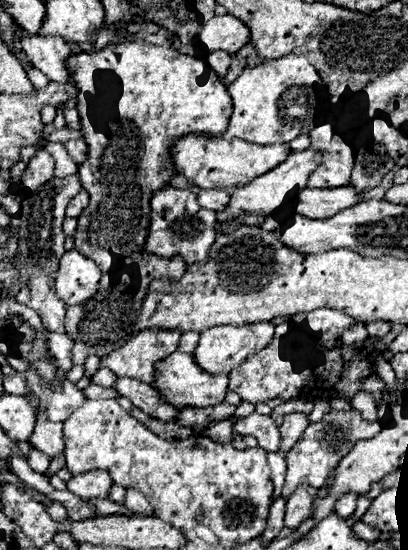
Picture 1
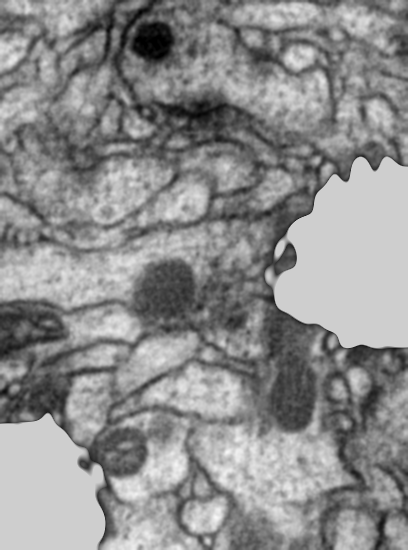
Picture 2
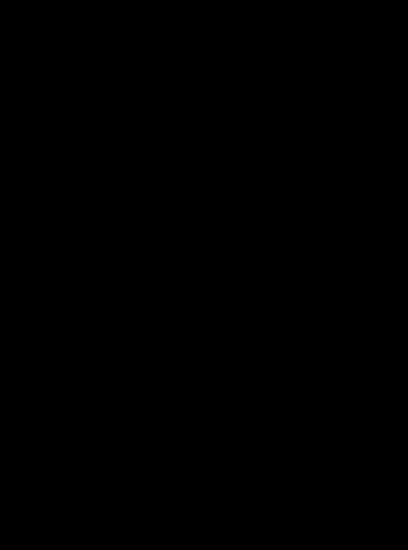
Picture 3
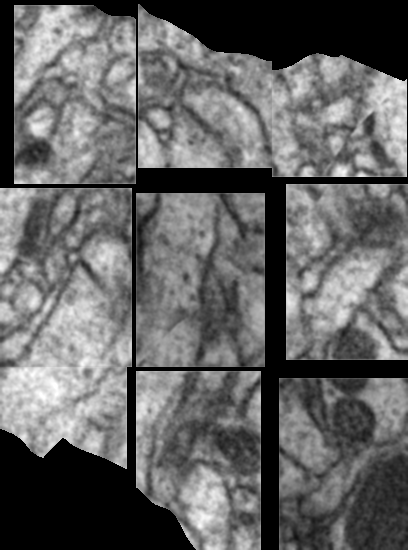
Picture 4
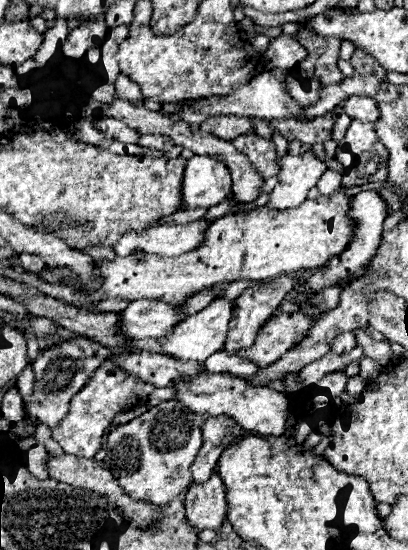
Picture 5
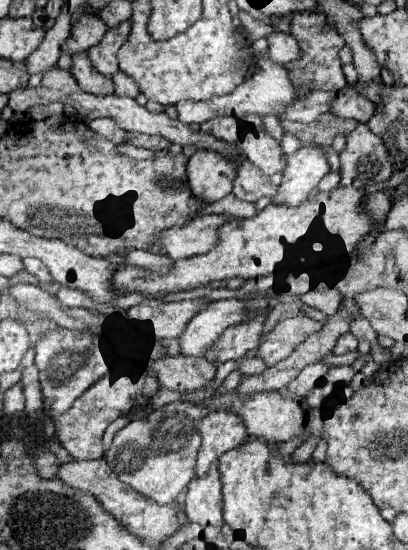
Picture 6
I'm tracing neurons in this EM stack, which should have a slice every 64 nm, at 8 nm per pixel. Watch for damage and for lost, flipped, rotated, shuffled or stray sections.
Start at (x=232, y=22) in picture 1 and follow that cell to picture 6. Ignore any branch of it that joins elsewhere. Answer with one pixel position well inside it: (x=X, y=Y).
(x=204, y=497)

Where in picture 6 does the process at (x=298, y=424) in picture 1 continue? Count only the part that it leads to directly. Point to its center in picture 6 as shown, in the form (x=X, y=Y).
(x=89, y=80)

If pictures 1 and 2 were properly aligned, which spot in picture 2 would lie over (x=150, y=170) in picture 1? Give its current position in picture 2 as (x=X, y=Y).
(x=265, y=376)

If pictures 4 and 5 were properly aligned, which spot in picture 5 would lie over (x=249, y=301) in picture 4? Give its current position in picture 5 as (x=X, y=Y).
(x=197, y=327)

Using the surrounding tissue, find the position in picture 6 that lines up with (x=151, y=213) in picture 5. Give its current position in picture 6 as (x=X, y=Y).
(x=151, y=213)

